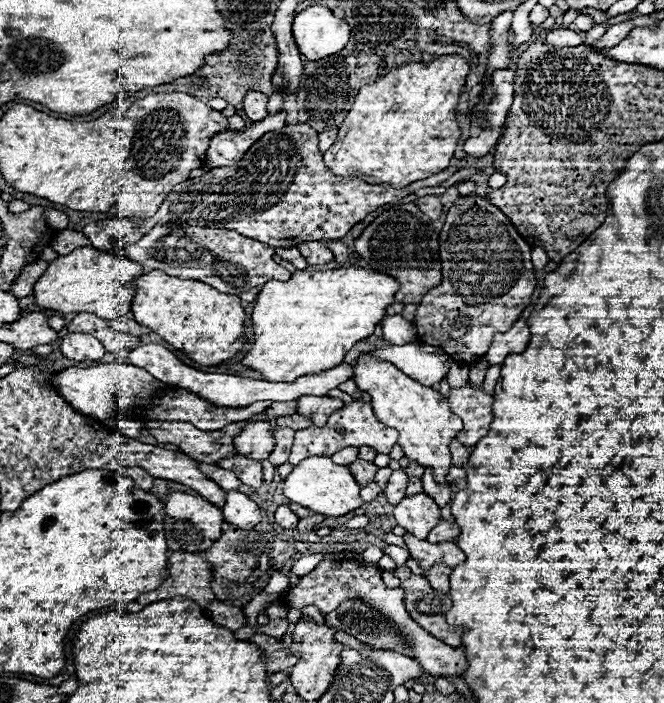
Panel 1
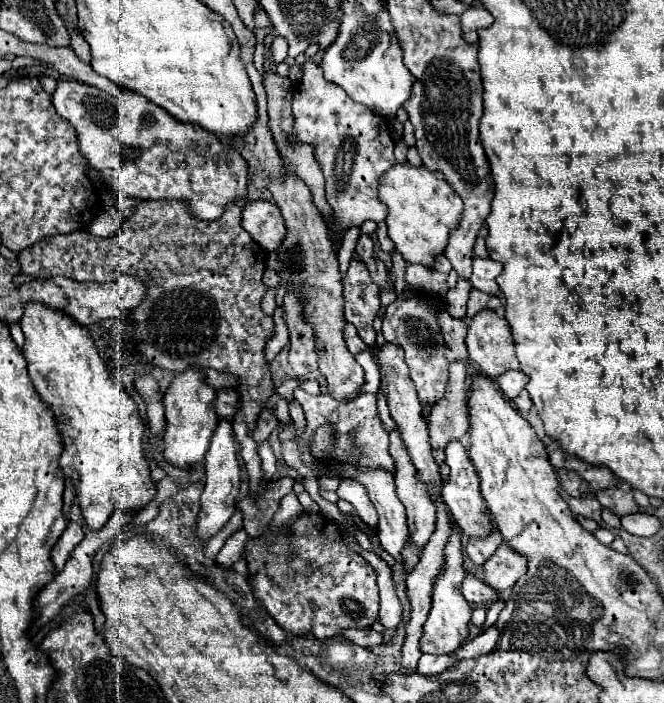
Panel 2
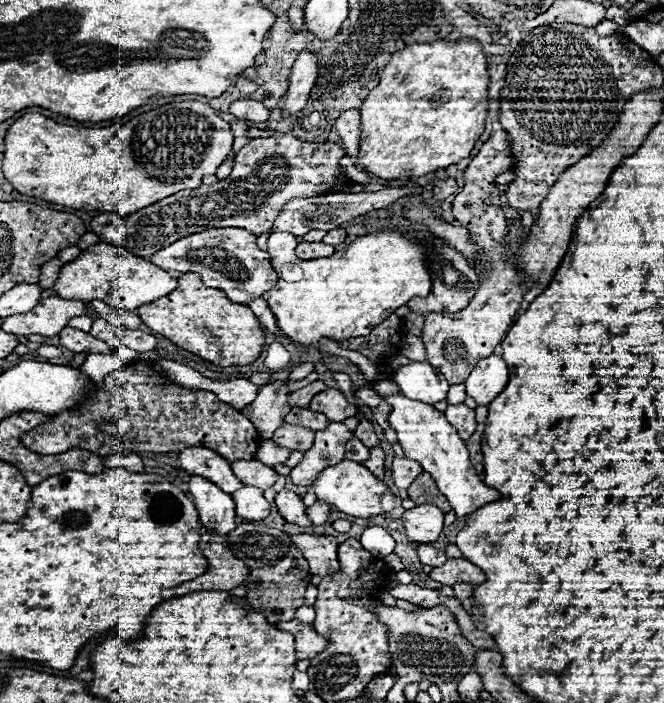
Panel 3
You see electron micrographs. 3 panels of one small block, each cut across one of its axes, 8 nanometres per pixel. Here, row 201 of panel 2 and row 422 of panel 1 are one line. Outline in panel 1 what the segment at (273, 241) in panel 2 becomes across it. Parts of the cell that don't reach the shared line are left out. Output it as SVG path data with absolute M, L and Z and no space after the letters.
M250 422L236 438L234 446L240 456L266 460L274 450L274 430L270 422Z

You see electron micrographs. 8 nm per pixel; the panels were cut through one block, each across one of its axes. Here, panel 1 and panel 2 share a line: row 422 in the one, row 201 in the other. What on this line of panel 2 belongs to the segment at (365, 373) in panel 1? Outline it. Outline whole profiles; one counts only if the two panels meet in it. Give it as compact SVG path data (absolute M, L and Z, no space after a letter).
M396 164L382 178L380 198L388 204L388 236L396 250L408 264L422 264L432 268L436 256L444 254L450 232L460 224L464 208L460 196L454 194L442 174L430 172L424 166L414 168L412 164Z

